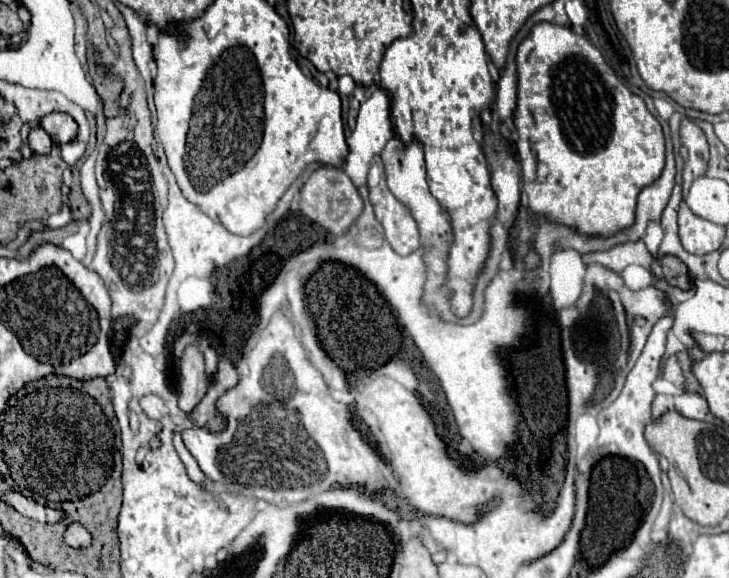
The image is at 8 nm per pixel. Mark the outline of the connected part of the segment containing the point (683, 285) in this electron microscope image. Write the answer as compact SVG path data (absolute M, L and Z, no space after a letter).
M663 257L659 259L661 267L663 267L663 275L665 275L665 281L673 287L679 287L679 289L691 289L691 279L689 279L689 269L683 261L679 261L677 257Z

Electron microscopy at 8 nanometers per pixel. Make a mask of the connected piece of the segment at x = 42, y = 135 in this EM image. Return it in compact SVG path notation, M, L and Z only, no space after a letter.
M33 127L33 129L29 131L27 143L29 143L29 147L31 147L35 153L47 155L47 153L51 151L51 137L49 137L41 127Z

